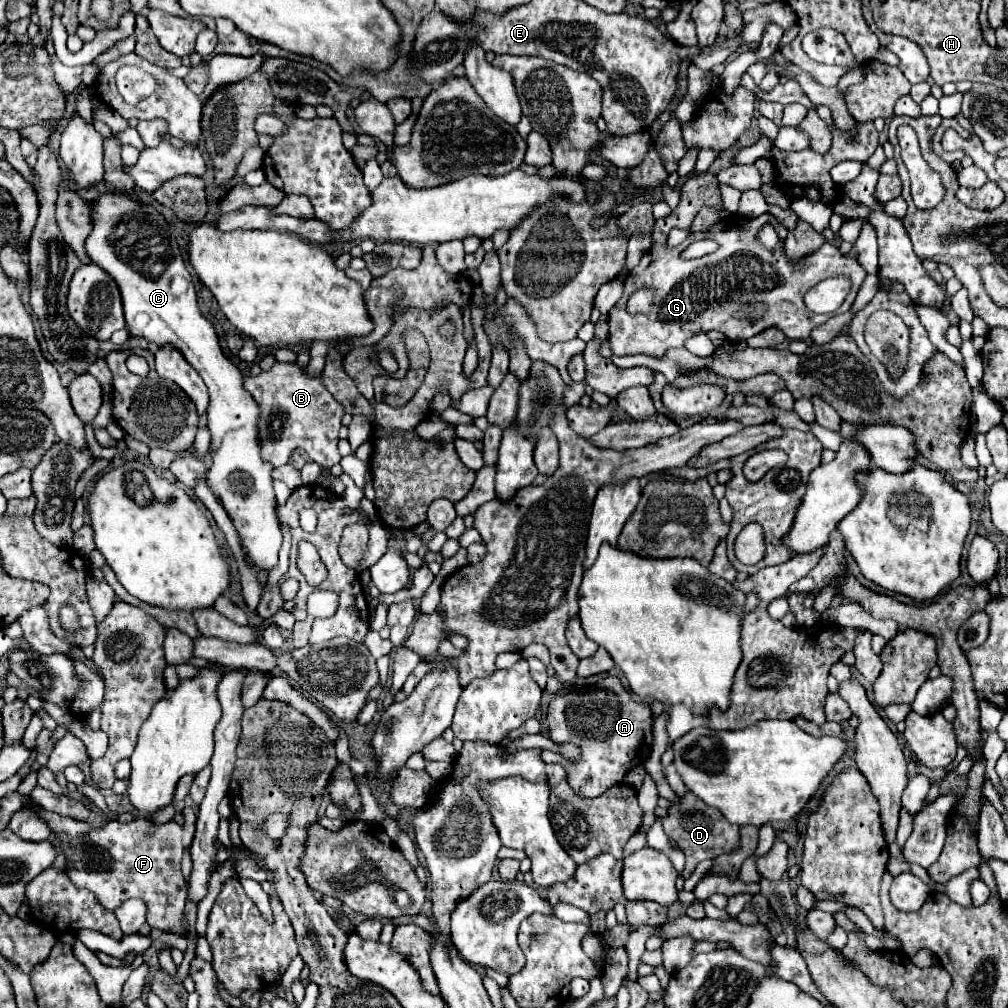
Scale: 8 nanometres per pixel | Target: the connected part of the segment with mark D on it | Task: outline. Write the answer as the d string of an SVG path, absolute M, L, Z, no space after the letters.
M687 793L687 795L681 799L679 807L671 805L667 817L663 817L661 823L663 823L665 833L679 843L681 851L683 851L685 857L687 857L685 873L683 873L685 879L691 877L691 873L695 871L695 867L697 867L703 859L715 859L715 857L721 855L721 853L731 853L731 851L737 851L737 849L739 849L739 827L737 827L737 825L731 825L729 821L725 821L725 817L723 817L717 809L705 805L705 803L703 803L697 795L693 795L693 793Z

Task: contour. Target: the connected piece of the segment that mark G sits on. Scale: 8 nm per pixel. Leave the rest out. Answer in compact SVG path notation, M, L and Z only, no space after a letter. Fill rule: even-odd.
M763 213L759 217L743 219L735 217L729 221L723 221L721 225L709 227L707 231L691 233L681 245L669 247L667 243L655 243L651 251L647 251L639 265L633 267L625 279L623 285L623 297L617 301L617 305L609 311L609 343L615 355L651 355L655 359L665 357L667 349L671 347L685 347L685 341L697 333L707 333L711 329L723 331L729 341L737 343L743 339L753 337L755 333L761 333L767 327L781 327L789 339L809 339L809 333L825 323L829 315L817 315L811 313L805 303L803 295L815 287L819 281L835 275L847 275L853 281L851 293L841 305L839 313L845 313L851 309L855 295L867 277L867 271L853 255L843 255L839 247L825 243L817 253L807 257L799 267L791 267L785 257L784 242L788 230L771 213ZM765 223L773 223L779 237L780 246L775 251L767 251L761 245L755 243L757 229ZM699 237L711 237L719 243L719 249L707 257L701 257L693 263L683 263L679 259L679 253ZM643 287L653 287L655 293L655 305L647 315L629 315L625 311L625 303L629 295ZM751 305L765 305L765 315L757 319L755 323L747 317L735 317L735 311L749 309Z

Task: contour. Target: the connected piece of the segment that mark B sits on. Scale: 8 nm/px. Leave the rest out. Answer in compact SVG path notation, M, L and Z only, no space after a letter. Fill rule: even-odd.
M297 361L275 365L259 375L245 375L245 389L261 405L261 437L263 455L275 467L285 465L293 449L305 449L307 455L321 467L333 467L341 455L337 451L339 427L345 415L343 405L325 389L321 375L309 375Z

